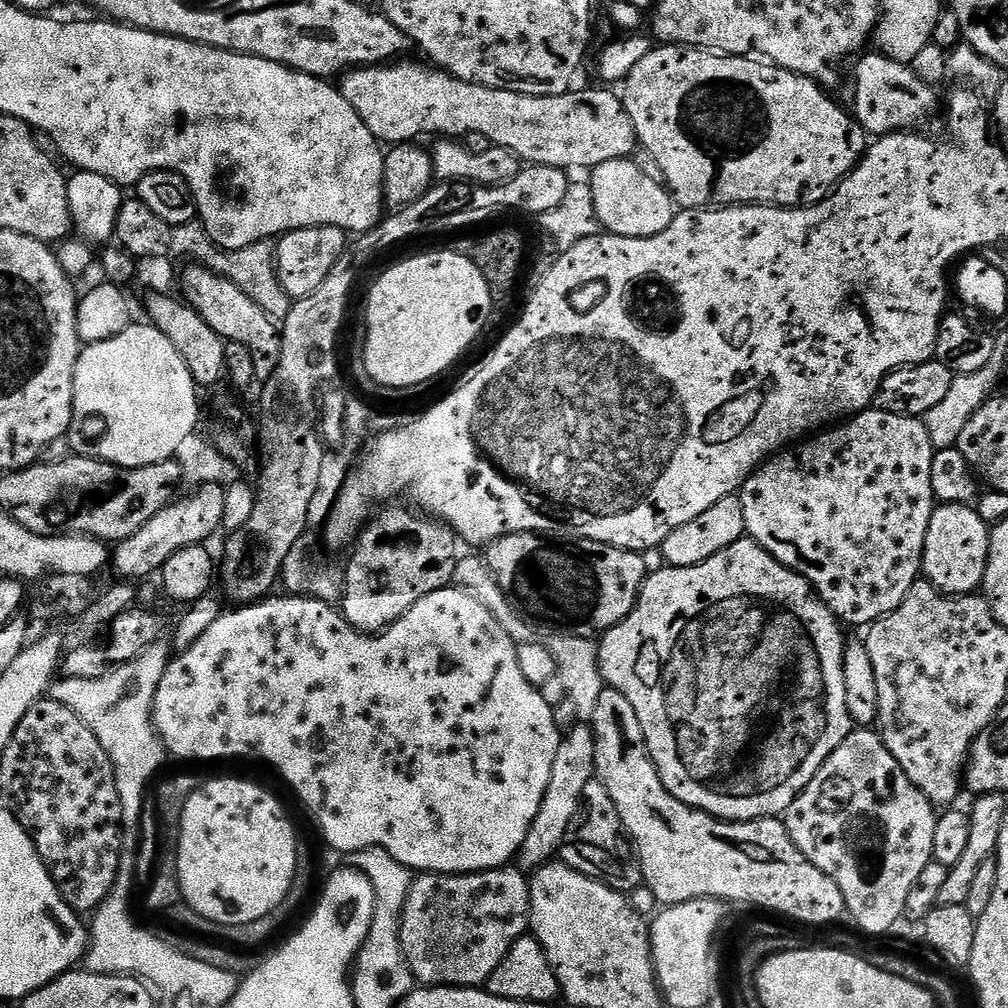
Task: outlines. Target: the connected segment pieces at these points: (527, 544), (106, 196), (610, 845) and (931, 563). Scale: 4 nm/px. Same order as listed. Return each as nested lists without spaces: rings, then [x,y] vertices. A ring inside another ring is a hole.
[[[511,532],[503,536],[487,545],[486,559],[498,586],[525,617],[584,634],[609,632],[625,620],[634,610],[650,572],[641,553],[615,548],[613,544],[553,538],[539,532]]]
[[[73,171],[67,177],[68,181],[68,205],[72,215],[72,226],[75,235],[80,235],[84,240],[69,238],[59,245],[58,259],[62,270],[69,278],[77,278],[88,267],[93,267],[92,248],[88,244],[100,244],[104,246],[113,239],[116,231],[116,215],[120,213],[120,208],[126,199],[125,193],[120,185],[110,182],[110,178],[102,178],[102,174],[93,172]],[[88,243],[88,244],[87,244]]]
[[[595,778],[586,782],[580,808],[570,822],[570,830],[558,856],[569,868],[586,874],[591,880],[602,882],[615,892],[631,894],[644,882],[636,849],[628,833],[624,831],[622,818],[618,818],[618,810],[610,798],[610,793],[606,791],[606,786],[602,786],[602,782]]]
[[[937,503],[930,518],[930,526],[926,530],[926,546],[924,547],[922,572],[939,592],[944,592],[948,596],[967,596],[975,593],[984,582],[984,571],[988,561],[990,524],[989,521],[984,521],[974,509],[975,507],[967,504]]]

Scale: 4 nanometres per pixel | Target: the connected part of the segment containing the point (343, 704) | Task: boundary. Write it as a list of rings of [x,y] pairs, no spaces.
[[[449,586],[442,590],[434,590],[434,594],[426,594],[426,598],[414,602],[414,606],[410,606],[407,614],[389,626],[385,632],[365,634],[350,627],[348,619],[331,604],[309,600],[306,596],[276,595],[269,595],[263,600],[257,600],[254,604],[233,607],[231,609],[233,612],[221,611],[217,621],[211,623],[210,628],[188,650],[173,655],[169,659],[168,669],[166,674],[162,674],[162,682],[158,682],[158,690],[154,694],[152,703],[152,725],[155,726],[156,733],[160,736],[160,741],[164,743],[165,749],[171,755],[173,752],[180,760],[228,760],[231,756],[249,756],[252,760],[265,760],[270,767],[280,771],[281,778],[296,791],[297,798],[312,811],[312,816],[316,819],[325,842],[341,854],[361,852],[367,848],[381,848],[386,850],[386,854],[398,858],[398,862],[402,862],[402,866],[406,866],[413,873],[445,876],[459,876],[461,872],[485,872],[511,865],[520,853],[522,842],[526,842],[526,834],[530,834],[530,826],[534,826],[534,818],[538,818],[542,798],[546,798],[546,786],[550,786],[550,769],[554,767],[554,754],[558,754],[562,732],[556,729],[556,716],[552,713],[547,698],[544,697],[545,693],[535,688],[530,682],[526,682],[526,678],[522,678],[522,670],[518,666],[516,653],[517,643],[510,638],[510,634],[506,634],[506,630],[502,630],[502,626],[498,626],[498,618],[494,618],[494,614],[490,614],[490,610],[486,610],[486,606],[478,602],[478,598],[474,598],[462,588]]]

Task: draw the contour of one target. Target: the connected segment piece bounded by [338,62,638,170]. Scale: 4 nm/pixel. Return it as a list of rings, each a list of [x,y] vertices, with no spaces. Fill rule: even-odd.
[[[389,62],[370,68],[353,68],[343,73],[338,87],[342,98],[366,122],[366,130],[384,146],[395,146],[415,141],[416,136],[432,136],[437,132],[440,138],[463,138],[470,134],[482,134],[490,138],[497,148],[505,148],[513,157],[528,164],[545,164],[555,168],[597,168],[602,162],[627,160],[637,151],[638,141],[634,122],[626,114],[624,101],[619,95],[604,88],[588,88],[585,92],[569,90],[561,96],[531,96],[510,90],[487,88],[458,80],[446,71],[435,67],[423,68],[420,64]]]

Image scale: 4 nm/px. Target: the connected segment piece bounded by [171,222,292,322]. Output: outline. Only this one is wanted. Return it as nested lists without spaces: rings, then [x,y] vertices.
[[[199,222],[190,224],[177,224],[172,230],[172,250],[171,255],[189,256],[189,261],[216,272],[220,276],[225,276],[234,286],[238,286],[267,316],[271,316],[273,321],[283,322],[286,314],[290,314],[292,304],[286,290],[276,277],[276,244],[272,240],[259,240],[250,246],[246,246],[237,252],[225,252],[222,248],[217,248],[212,243],[212,239],[204,233],[204,226]]]

